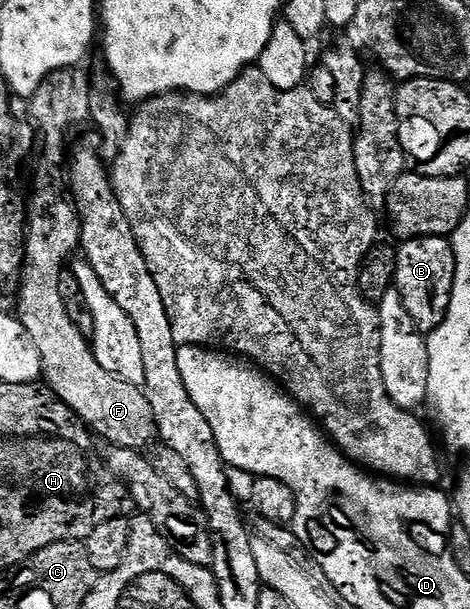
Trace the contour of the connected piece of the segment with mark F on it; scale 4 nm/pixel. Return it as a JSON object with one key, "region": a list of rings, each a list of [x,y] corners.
{"region":[[[73,68],[71,70],[59,70],[52,74],[34,92],[32,97],[27,99],[28,114],[36,125],[36,130],[41,134],[38,138],[38,150],[40,146],[40,163],[36,166],[36,180],[32,198],[27,203],[28,225],[24,231],[24,272],[20,275],[18,283],[18,299],[20,298],[20,311],[18,317],[20,323],[26,328],[30,340],[34,340],[34,348],[40,353],[40,368],[43,381],[49,390],[56,395],[59,401],[66,403],[75,412],[77,419],[85,427],[97,430],[106,441],[112,442],[113,447],[121,446],[127,450],[143,451],[144,446],[154,442],[154,412],[148,403],[143,389],[139,385],[124,382],[121,378],[115,378],[98,360],[93,356],[90,349],[89,339],[84,338],[82,332],[74,326],[73,320],[67,311],[67,304],[63,302],[61,289],[59,288],[59,277],[65,272],[66,264],[64,257],[80,246],[80,214],[76,211],[75,201],[66,196],[66,190],[60,185],[66,182],[66,167],[70,162],[70,145],[68,146],[68,133],[75,126],[88,126],[91,123],[90,114],[90,90],[91,77],[89,71],[84,68]]]}

